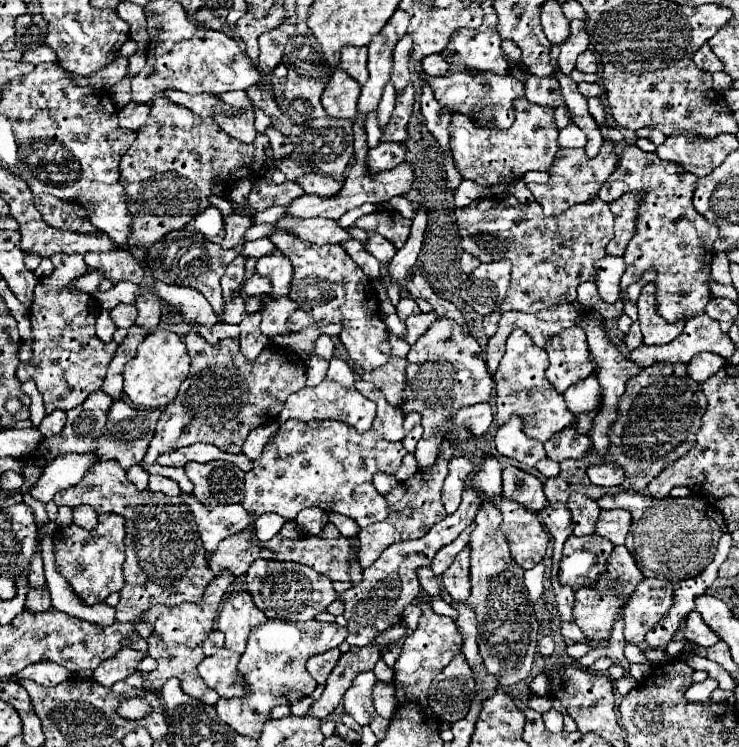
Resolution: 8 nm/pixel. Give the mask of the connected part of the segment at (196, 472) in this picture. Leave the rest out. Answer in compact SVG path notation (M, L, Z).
M215 460L207 464L189 462L185 466L187 476L195 484L195 496L205 506L239 504L243 500L245 472L231 462Z

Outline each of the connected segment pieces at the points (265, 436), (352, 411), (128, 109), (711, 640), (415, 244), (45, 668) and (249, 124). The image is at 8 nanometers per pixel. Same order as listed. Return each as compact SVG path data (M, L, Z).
M273 422L273 424L265 424L265 426L259 426L259 428L251 430L245 444L243 444L243 448L241 448L241 452L251 460L259 458L261 452L263 452L263 446L275 436L277 428L279 428L279 424Z
M333 358L329 362L327 376L319 386L301 388L301 392L295 392L293 396L287 398L281 414L277 416L277 422L285 422L289 418L297 418L297 420L305 420L305 422L309 422L309 420L341 420L341 422L347 422L349 426L353 426L357 432L367 432L367 430L371 430L371 424L375 418L375 408L371 408L371 402L357 392L353 370L343 360Z
M129 102L127 106L123 106L119 112L119 126L127 128L127 130L139 130L147 116L149 116L149 104L139 104L139 102Z
M695 610L687 614L683 630L685 630L685 640L691 640L693 644L699 644L699 646L713 646L719 640L719 636L707 628L701 614Z
M419 204L415 218L413 218L413 226L411 226L411 236L405 242L405 246L393 256L393 260L389 264L389 276L393 282L403 282L411 274L411 268L415 266L417 254L421 250L425 226L427 226L427 208L423 204Z
M37 662L37 664L29 664L15 678L29 678L29 680L41 684L41 686L55 686L55 684L69 680L71 676L73 676L73 672L69 672L67 668L61 668L59 664Z
M245 108L245 116L215 116L215 122L229 134L229 136L242 143L252 143L257 135L255 126L255 114L251 108Z

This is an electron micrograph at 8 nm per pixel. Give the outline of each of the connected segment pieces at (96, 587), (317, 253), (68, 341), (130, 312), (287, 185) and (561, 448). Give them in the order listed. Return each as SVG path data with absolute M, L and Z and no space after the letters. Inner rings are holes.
M101 514L99 524L88 532L75 524L69 528L57 528L55 542L55 568L61 576L69 580L75 594L89 606L103 602L109 594L119 592L125 584L123 578L123 536L125 536L125 520L119 514Z
M287 232L277 234L277 250L287 256L293 264L293 280L289 298L297 302L297 308L309 312L317 326L341 324L343 330L339 340L345 345L347 354L365 372L379 368L389 360L391 344L387 342L389 328L379 316L379 296L371 280L359 270L359 266L347 256L347 252L337 244L305 244Z
M53 256L55 270L51 276L41 278L35 286L35 298L29 310L33 354L29 362L21 362L17 368L17 380L33 380L43 394L45 412L71 410L87 400L87 396L101 388L107 366L115 356L117 342L101 342L95 334L95 320L101 312L99 302L85 292L69 288L69 284L87 272L83 258Z
M119 304L111 310L111 318L119 328L129 328L133 326L133 320L137 316L137 308L133 304Z
M261 178L253 184L249 196L247 196L247 204L255 210L255 212L263 212L271 206L279 206L279 204L289 204L291 200L299 198L303 194L301 186L297 182L283 182L283 184L275 184L269 178Z
M569 428L569 432L559 432L557 436L551 436L545 444L545 452L553 462L561 462L567 458L581 458L585 456L585 450L589 450L591 440L577 434L575 428Z

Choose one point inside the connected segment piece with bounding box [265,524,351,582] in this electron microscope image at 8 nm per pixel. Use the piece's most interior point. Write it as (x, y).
(330, 554)

